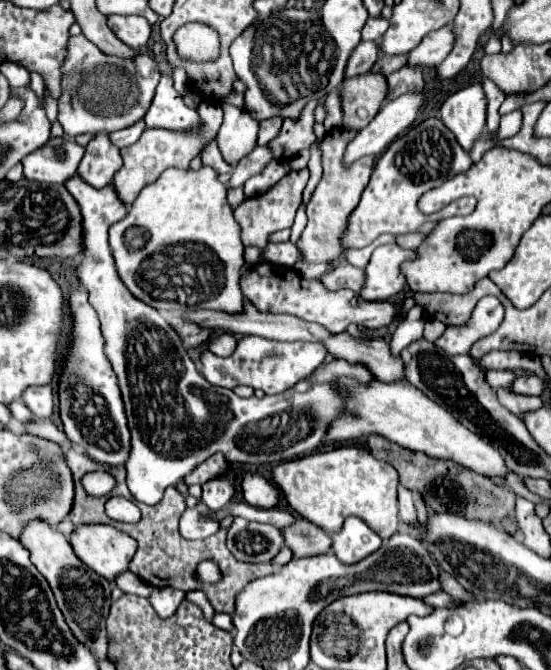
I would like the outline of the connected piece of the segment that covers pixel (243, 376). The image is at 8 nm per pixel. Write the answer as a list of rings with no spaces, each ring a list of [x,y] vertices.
[[[242,336],[238,340],[236,350],[222,358],[212,354],[210,350],[204,350],[200,356],[200,372],[212,386],[222,388],[234,388],[240,384],[260,388],[266,394],[282,394],[290,386],[294,386],[298,380],[306,378],[312,370],[316,370],[326,352],[322,352],[320,344],[306,344],[306,342],[294,342],[294,344],[282,344],[272,340],[262,340],[260,336]]]

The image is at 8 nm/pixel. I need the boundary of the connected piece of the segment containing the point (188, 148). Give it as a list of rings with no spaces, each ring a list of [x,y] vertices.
[[[162,128],[144,130],[136,144],[120,150],[120,154],[124,158],[124,166],[122,166],[122,170],[116,172],[114,182],[112,182],[118,198],[128,208],[136,200],[138,192],[146,184],[152,184],[166,168],[184,168],[186,170],[190,160],[198,154],[198,148],[202,148],[200,136],[178,136],[178,132],[162,132]]]

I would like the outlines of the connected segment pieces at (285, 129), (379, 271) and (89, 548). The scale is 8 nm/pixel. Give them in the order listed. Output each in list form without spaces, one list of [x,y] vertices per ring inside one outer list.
[[[310,100],[310,104],[306,104],[306,108],[302,108],[302,112],[296,120],[288,120],[288,118],[284,120],[280,134],[272,142],[268,142],[268,148],[273,153],[274,159],[292,158],[300,150],[310,148],[316,142],[316,136],[312,130],[316,106],[318,106],[318,102]]]
[[[396,242],[376,248],[368,266],[366,266],[366,282],[360,290],[360,298],[362,300],[388,300],[388,298],[400,294],[406,288],[406,280],[402,276],[400,266],[402,266],[402,262],[406,262],[410,258],[414,258],[414,250],[404,250]]]
[[[82,526],[70,536],[74,554],[106,580],[114,580],[128,570],[136,552],[136,542],[112,526]]]

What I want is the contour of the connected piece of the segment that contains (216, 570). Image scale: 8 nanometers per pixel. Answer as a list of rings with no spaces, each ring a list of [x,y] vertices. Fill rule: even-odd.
[[[204,560],[198,564],[196,568],[196,578],[204,584],[214,584],[218,580],[222,580],[222,572],[220,572],[220,566],[214,562],[214,560]]]

